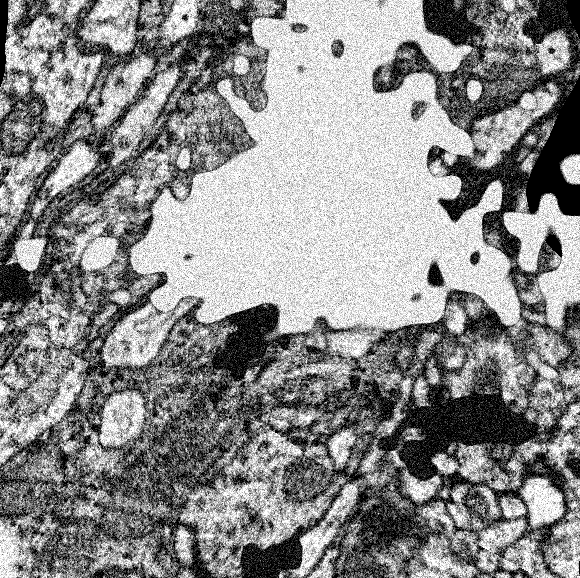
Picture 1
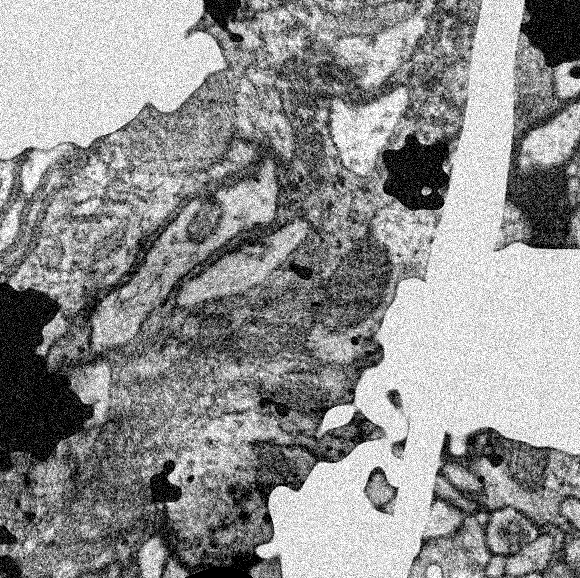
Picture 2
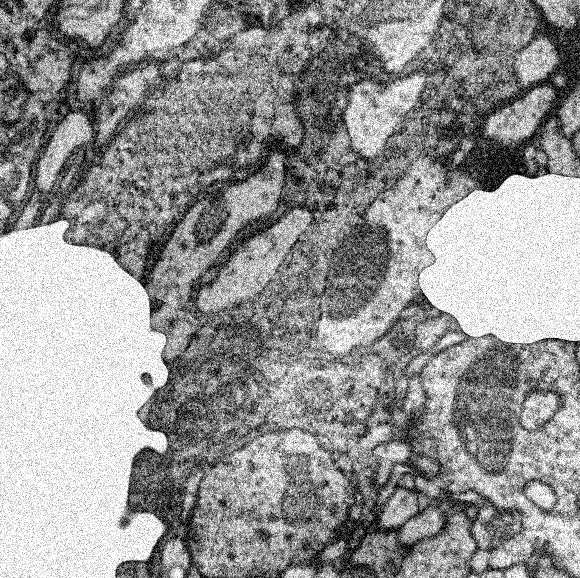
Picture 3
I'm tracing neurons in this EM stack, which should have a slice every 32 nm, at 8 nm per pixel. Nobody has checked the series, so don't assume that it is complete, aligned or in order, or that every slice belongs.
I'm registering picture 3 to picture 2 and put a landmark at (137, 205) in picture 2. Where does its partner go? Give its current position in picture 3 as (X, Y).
(147, 208)

